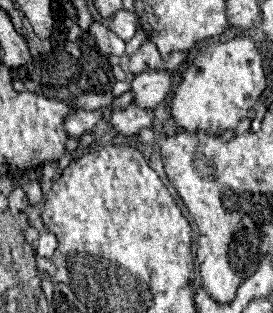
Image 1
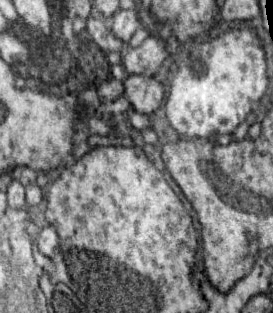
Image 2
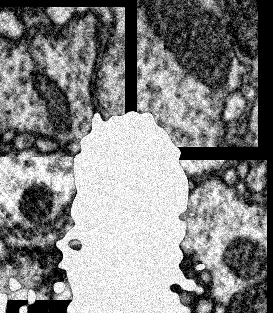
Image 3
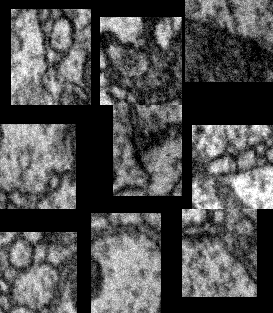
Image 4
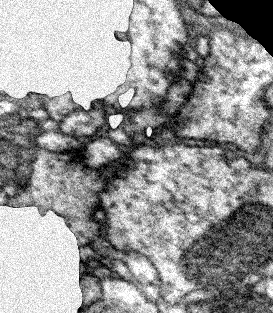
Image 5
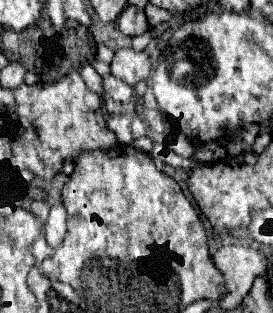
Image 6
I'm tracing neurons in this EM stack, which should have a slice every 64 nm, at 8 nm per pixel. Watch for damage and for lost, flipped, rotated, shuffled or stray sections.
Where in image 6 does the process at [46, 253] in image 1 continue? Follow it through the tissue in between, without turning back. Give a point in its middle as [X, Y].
[55, 229]

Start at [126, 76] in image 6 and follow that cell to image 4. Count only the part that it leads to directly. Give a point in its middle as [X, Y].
[37, 286]

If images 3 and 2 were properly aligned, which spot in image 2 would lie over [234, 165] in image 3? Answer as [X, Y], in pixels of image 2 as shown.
[39, 193]

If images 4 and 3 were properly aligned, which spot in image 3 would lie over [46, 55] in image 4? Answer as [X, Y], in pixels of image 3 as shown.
[252, 96]

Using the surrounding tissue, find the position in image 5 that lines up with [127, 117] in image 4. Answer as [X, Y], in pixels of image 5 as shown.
[234, 160]

